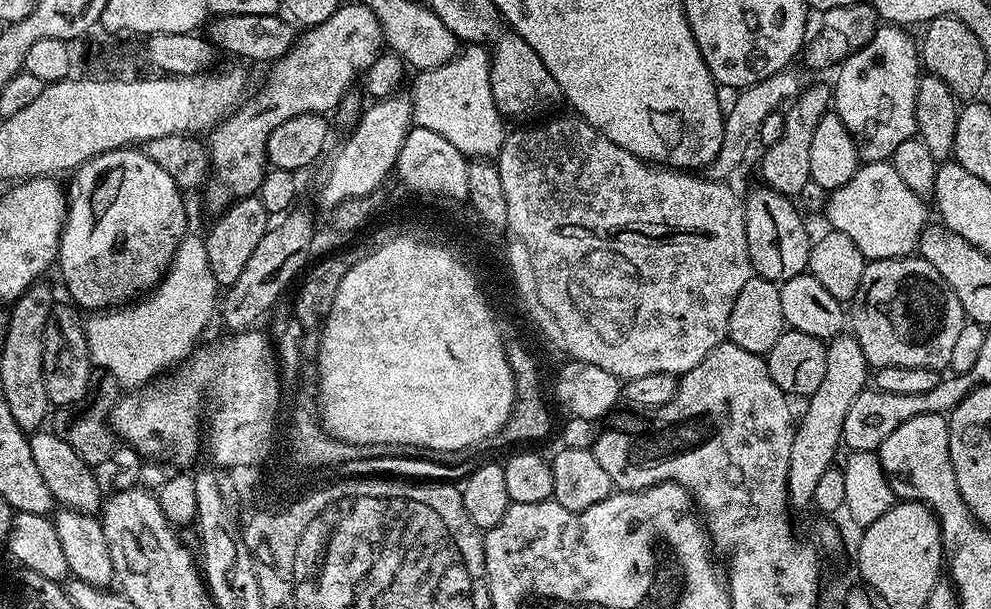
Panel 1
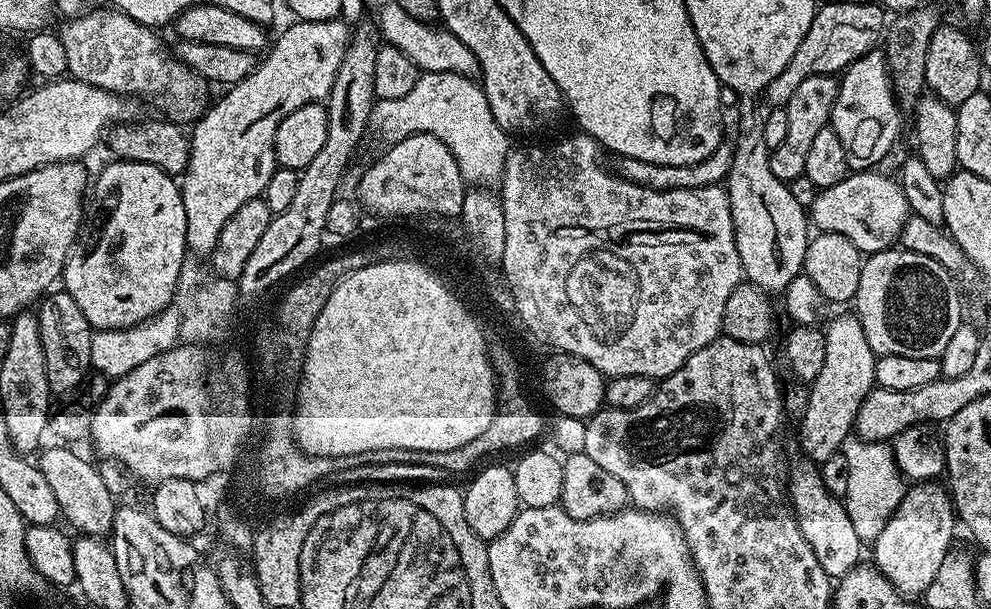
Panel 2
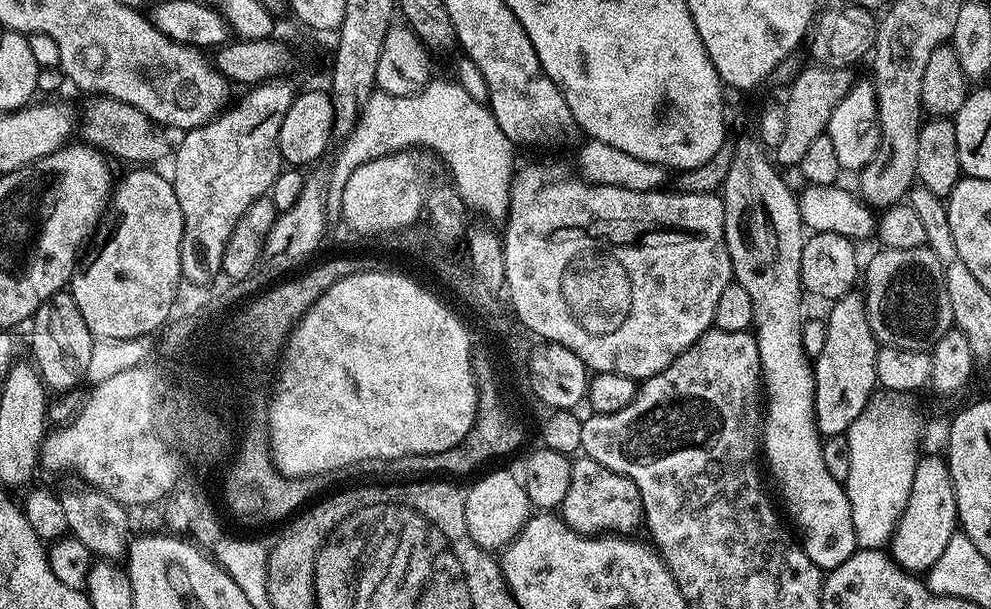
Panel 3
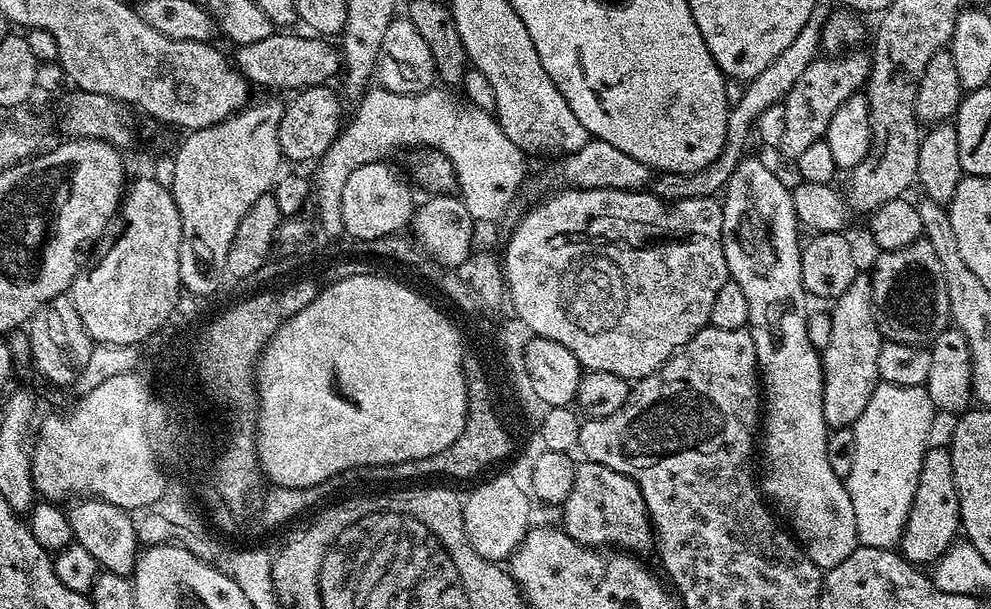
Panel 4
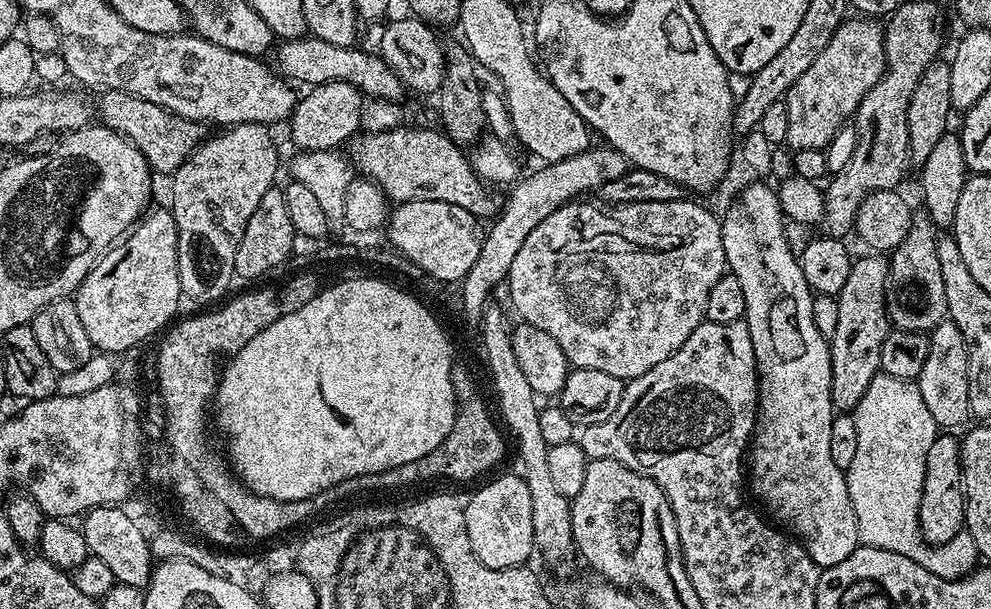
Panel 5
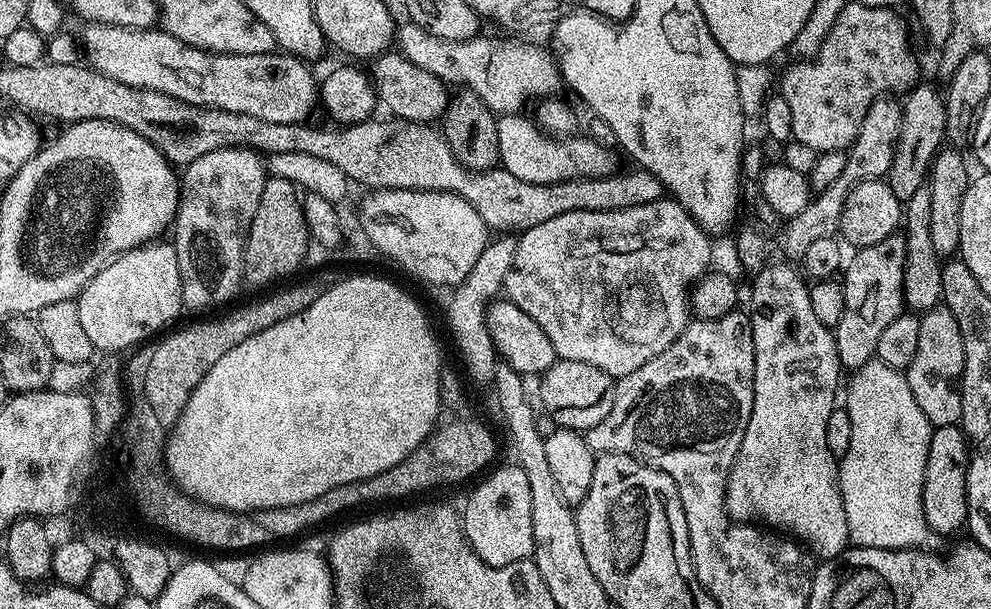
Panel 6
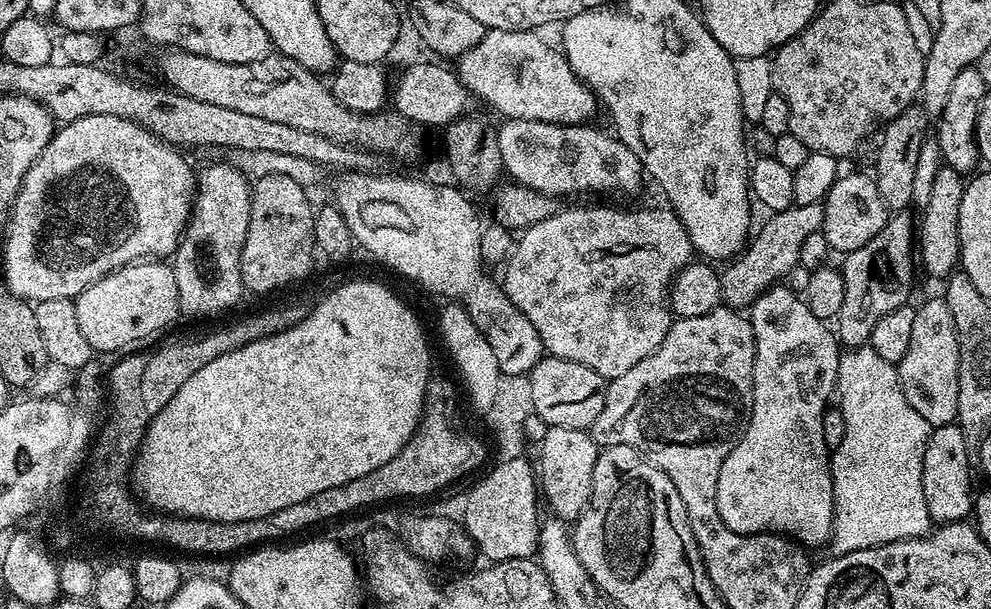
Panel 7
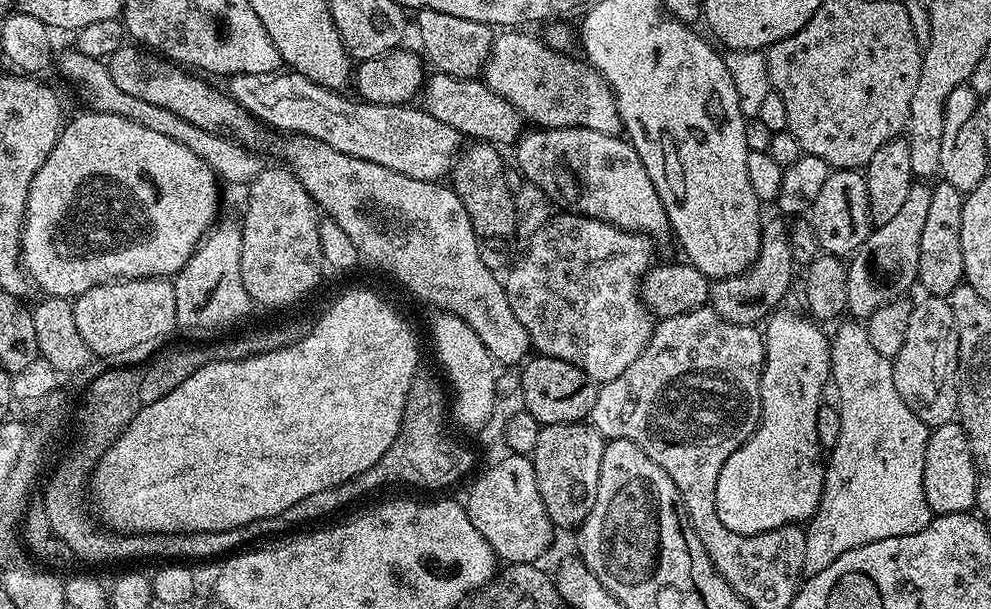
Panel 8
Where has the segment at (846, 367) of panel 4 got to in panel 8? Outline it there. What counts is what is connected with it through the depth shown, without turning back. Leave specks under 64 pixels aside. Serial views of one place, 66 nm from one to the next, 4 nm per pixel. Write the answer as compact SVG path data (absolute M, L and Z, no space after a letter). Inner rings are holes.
M913 182L910 194L890 222L873 227L871 234L859 250L852 253L848 264L847 311L864 322L884 304L901 299L911 284L917 283L918 245L922 242L922 229L926 223L932 188L924 182Z

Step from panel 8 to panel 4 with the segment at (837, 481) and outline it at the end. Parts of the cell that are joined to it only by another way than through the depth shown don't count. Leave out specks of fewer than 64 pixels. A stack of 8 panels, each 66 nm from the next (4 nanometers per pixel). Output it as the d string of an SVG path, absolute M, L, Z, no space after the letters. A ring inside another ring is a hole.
M877 383L866 410L852 425L854 434L854 467L846 481L850 502L854 502L856 539L866 548L895 549L918 490L922 458L928 453L932 423L938 410L932 405L927 387L894 386Z

